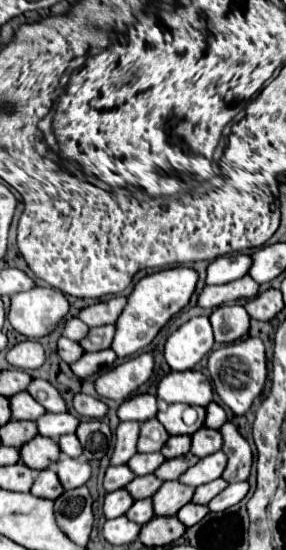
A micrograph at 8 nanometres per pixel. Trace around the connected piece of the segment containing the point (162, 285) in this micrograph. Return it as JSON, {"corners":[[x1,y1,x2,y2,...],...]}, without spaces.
{"corners":[[174,267,174,269,162,269,156,273,150,273,134,285,130,295,126,297,126,305,120,317,116,319,116,333,110,345,110,349,118,355,118,359,124,359,144,349,156,337,160,327,166,325,166,321,174,317,190,301,194,287,196,287,196,279,198,275,194,269]]}

